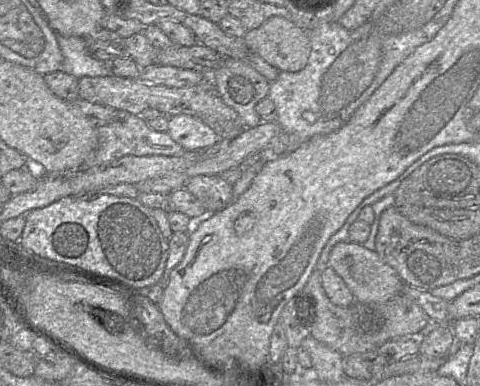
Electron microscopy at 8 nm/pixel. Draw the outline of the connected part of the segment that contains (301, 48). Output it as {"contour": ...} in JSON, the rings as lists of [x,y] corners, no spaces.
{"contour":[[[272,16],[243,37],[249,50],[284,72],[298,72],[308,63],[311,51],[309,31],[294,21]]]}

